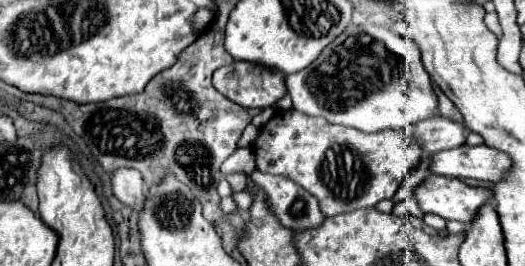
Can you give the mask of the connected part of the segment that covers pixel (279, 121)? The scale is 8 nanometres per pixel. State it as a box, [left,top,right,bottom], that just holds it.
[253,110,423,216]

